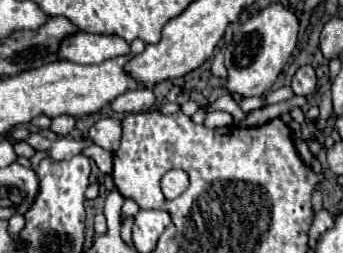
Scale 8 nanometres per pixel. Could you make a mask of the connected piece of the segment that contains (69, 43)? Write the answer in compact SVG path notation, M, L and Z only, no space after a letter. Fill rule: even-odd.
M75 33L67 37L61 45L61 59L69 59L81 65L97 65L113 57L129 55L129 43L119 35L91 35L91 33Z

